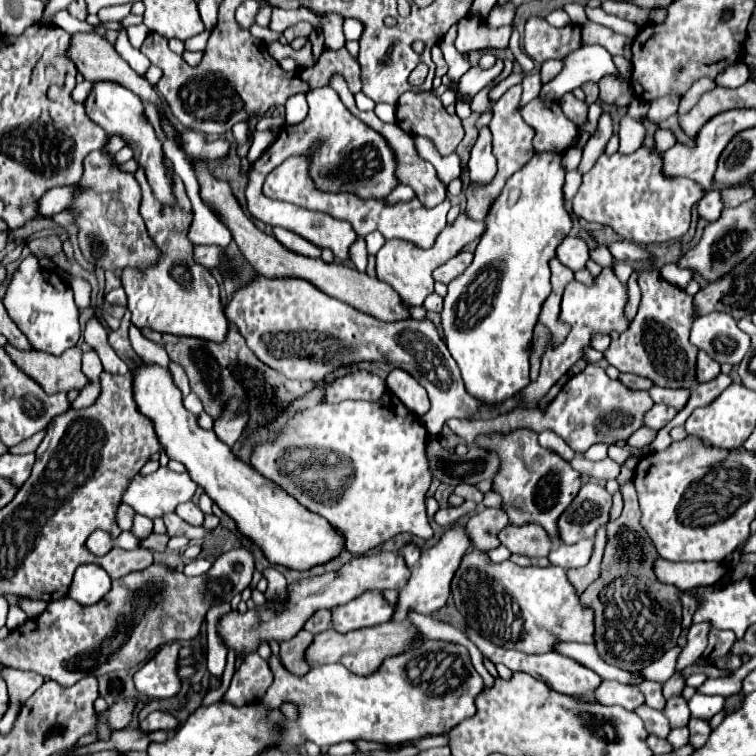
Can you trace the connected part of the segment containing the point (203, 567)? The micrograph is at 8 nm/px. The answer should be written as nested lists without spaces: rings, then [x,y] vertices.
[[[194,559],[194,561],[186,563],[186,567],[184,567],[184,575],[186,575],[186,577],[204,575],[208,569],[210,569],[210,561],[206,561],[206,559]]]

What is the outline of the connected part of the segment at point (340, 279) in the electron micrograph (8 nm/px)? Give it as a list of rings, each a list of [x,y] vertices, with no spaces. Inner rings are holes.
[[[190,159],[190,161],[194,165],[194,173],[196,173],[196,179],[200,185],[202,201],[218,215],[220,223],[230,229],[232,241],[236,241],[242,255],[250,261],[250,265],[258,273],[262,273],[266,277],[300,277],[300,279],[306,279],[306,281],[314,283],[318,289],[326,291],[328,295],[332,295],[332,297],[336,297],[336,299],[340,299],[340,301],[344,301],[344,303],[348,303],[348,305],[352,305],[352,307],[356,307],[368,315],[374,315],[376,319],[382,319],[382,321],[400,321],[400,319],[410,317],[408,311],[402,307],[400,295],[388,283],[372,279],[366,273],[360,273],[348,265],[324,263],[320,257],[312,259],[312,257],[304,257],[300,253],[294,253],[294,251],[286,249],[282,243],[278,243],[272,235],[266,235],[264,231],[260,231],[250,221],[250,217],[244,213],[244,209],[242,209],[240,201],[236,199],[236,195],[232,193],[230,185],[226,181],[216,179],[204,161],[194,161],[194,159]]]

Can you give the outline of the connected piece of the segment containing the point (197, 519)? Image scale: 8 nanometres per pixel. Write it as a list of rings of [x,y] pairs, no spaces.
[[[192,501],[180,503],[180,507],[176,507],[176,513],[178,513],[178,517],[182,517],[182,519],[184,519],[186,523],[190,523],[190,525],[202,525],[204,513],[202,513],[200,507],[194,505]]]

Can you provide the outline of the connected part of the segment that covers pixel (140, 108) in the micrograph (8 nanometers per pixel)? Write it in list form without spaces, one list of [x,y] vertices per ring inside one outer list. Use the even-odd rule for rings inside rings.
[[[94,83],[94,89],[92,93],[88,95],[86,99],[86,113],[88,117],[98,123],[110,137],[118,135],[124,139],[124,143],[128,147],[132,147],[134,151],[134,159],[138,161],[138,167],[144,169],[146,173],[146,179],[148,179],[148,185],[154,193],[154,197],[164,203],[166,207],[174,207],[176,205],[176,197],[174,197],[174,189],[172,189],[172,175],[170,175],[170,169],[166,165],[166,157],[164,157],[164,151],[162,151],[162,141],[158,139],[152,123],[148,121],[146,113],[144,113],[144,105],[142,101],[132,93],[128,91],[126,87],[122,85],[116,85],[116,83]]]

